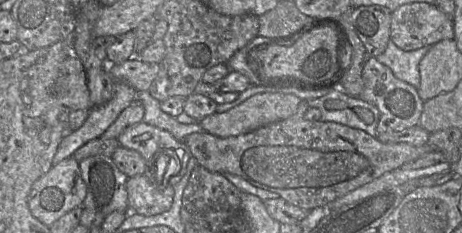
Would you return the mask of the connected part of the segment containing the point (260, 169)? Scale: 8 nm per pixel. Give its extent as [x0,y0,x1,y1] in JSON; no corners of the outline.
[184,100,434,210]

